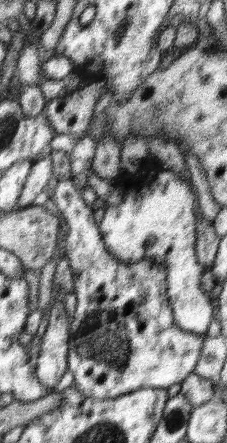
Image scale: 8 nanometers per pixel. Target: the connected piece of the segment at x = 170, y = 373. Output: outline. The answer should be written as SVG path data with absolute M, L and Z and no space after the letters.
M72 179L58 180L51 194L50 205L66 220L70 231L66 235L66 257L72 271L76 294L76 311L69 324L69 350L67 370L74 374L75 387L90 399L110 399L130 393L138 388L169 388L183 382L192 374L208 335L198 335L180 329L174 321L173 310L166 299L166 273L160 265L141 261L122 263L109 255L102 243L98 224L93 218L93 210L84 202L82 194L72 183Z

